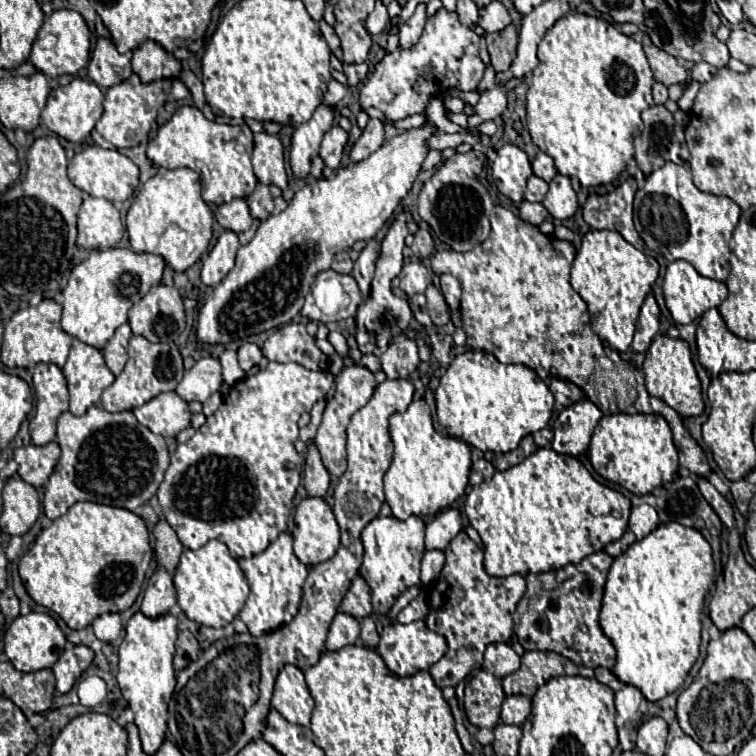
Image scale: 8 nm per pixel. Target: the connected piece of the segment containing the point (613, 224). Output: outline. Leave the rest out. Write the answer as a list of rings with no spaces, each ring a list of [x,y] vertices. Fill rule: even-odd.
[[[628,179],[608,195],[590,195],[582,207],[584,221],[592,229],[618,231],[628,243],[636,245],[640,235],[632,221],[632,201],[636,193],[636,181]]]

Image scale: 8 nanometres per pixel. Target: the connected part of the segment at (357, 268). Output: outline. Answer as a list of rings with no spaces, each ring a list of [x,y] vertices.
[[[368,239],[366,241],[366,247],[362,249],[356,265],[354,265],[354,271],[352,271],[352,277],[358,281],[360,285],[360,291],[362,295],[366,297],[368,289],[370,289],[370,281],[372,281],[372,275],[374,275],[374,263],[378,259],[378,241],[376,239]]]

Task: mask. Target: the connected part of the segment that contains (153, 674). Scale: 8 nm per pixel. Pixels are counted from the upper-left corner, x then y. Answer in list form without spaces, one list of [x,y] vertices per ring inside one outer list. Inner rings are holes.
[[[134,613],[126,625],[126,635],[120,645],[120,669],[118,685],[124,699],[136,715],[136,725],[140,729],[142,749],[146,753],[156,753],[166,737],[168,721],[168,701],[176,687],[176,673],[172,667],[174,643],[178,635],[178,619],[172,613],[158,617],[146,617],[144,613]]]

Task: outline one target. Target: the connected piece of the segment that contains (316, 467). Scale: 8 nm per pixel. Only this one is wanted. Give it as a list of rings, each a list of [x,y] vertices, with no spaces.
[[[308,445],[306,451],[306,467],[304,467],[304,489],[308,497],[324,497],[330,487],[330,473],[320,461],[320,453],[316,445]]]

